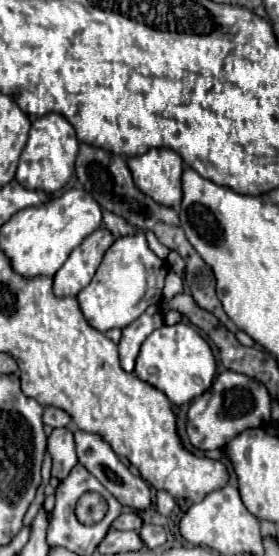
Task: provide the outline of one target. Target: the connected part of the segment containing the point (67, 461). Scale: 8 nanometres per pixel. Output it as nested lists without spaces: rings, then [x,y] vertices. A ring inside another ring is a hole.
[[[56,428],[52,432],[52,436],[48,438],[48,452],[54,460],[52,476],[58,480],[64,480],[70,474],[70,470],[78,464],[74,452],[74,436],[68,428]]]

